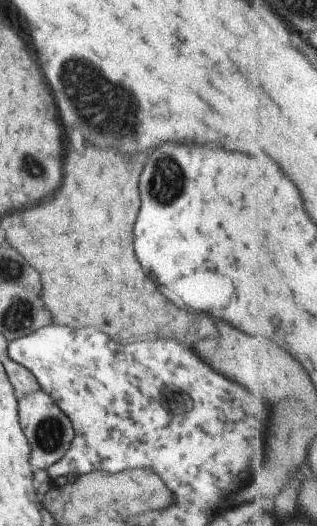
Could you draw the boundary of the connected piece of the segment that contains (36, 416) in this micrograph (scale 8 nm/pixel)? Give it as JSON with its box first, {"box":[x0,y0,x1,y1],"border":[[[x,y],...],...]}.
{"box":[17,389,74,472],"border":[[[42,389],[25,394],[17,404],[20,425],[30,445],[30,467],[34,472],[38,469],[47,470],[68,451],[74,439],[72,422]]]}

